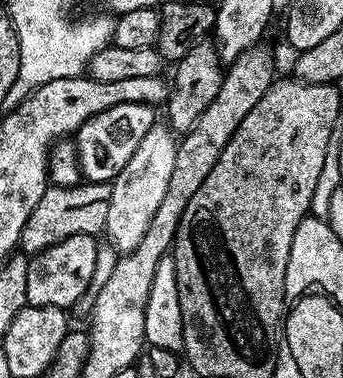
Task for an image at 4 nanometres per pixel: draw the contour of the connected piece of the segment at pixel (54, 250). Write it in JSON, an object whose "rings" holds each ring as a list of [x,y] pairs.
{"rings":[[[92,235],[69,236],[43,253],[34,255],[27,267],[27,301],[32,306],[52,306],[58,310],[74,307],[76,302],[84,301],[91,290],[91,281],[97,268],[97,252],[100,243]]]}

